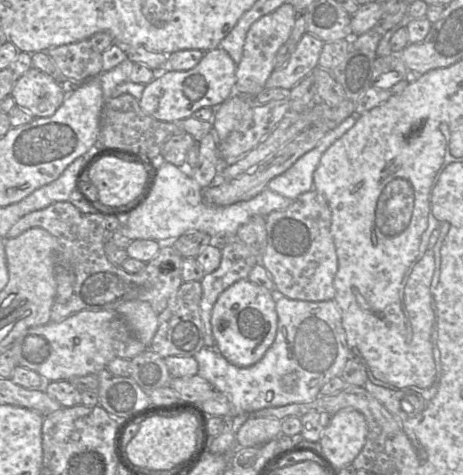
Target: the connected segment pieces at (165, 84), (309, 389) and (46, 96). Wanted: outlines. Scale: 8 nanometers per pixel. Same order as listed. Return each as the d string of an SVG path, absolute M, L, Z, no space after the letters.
M216 48L204 52L201 61L188 71L165 68L145 85L141 99L141 109L159 121L172 122L193 116L203 107L218 107L235 93L237 65L223 49Z
M276 296L277 331L273 344L264 356L252 366L231 364L215 347L203 347L194 358L198 362L198 375L206 379L213 389L224 393L234 406L234 417L250 415L258 410L280 407L292 403L310 403L322 387L335 377L341 377L345 365L352 358L346 341L340 310L333 300L305 301Z
M29 68L15 83L11 96L17 106L34 118L49 117L61 106L65 93L51 76Z

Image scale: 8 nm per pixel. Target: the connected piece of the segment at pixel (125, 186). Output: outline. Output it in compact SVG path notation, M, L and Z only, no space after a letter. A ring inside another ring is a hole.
M106 156L88 172L97 189L103 209L128 202L143 191L150 177L149 169L141 163Z

